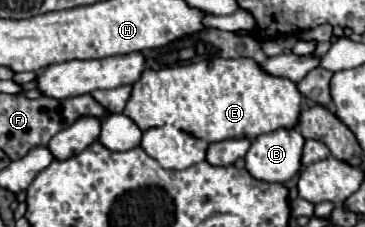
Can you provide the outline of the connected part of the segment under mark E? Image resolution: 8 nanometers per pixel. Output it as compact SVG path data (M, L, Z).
M239 57L239 59L205 59L191 65L179 65L171 69L145 69L143 77L133 85L131 97L123 109L123 115L127 115L141 131L163 127L163 125L175 125L181 131L187 131L199 139L205 139L207 143L223 141L223 139L255 139L257 135L271 133L281 127L293 127L297 125L297 117L301 113L301 93L293 81L287 81L285 77L269 75L261 69L261 65L255 59Z

